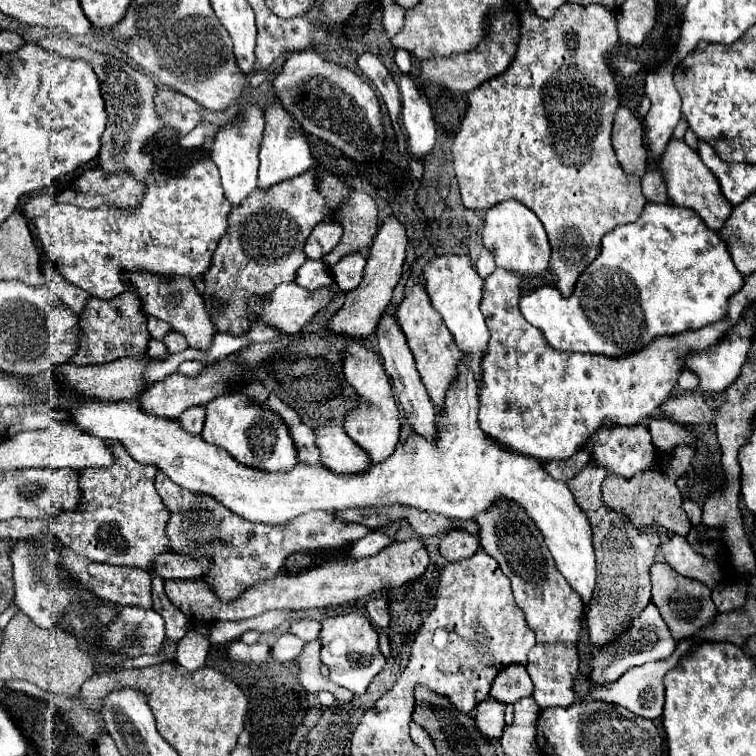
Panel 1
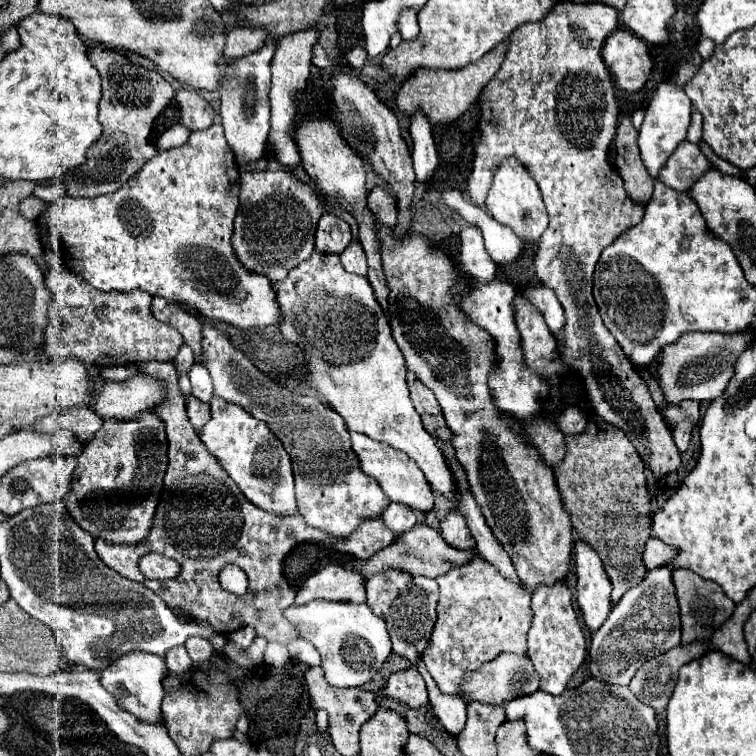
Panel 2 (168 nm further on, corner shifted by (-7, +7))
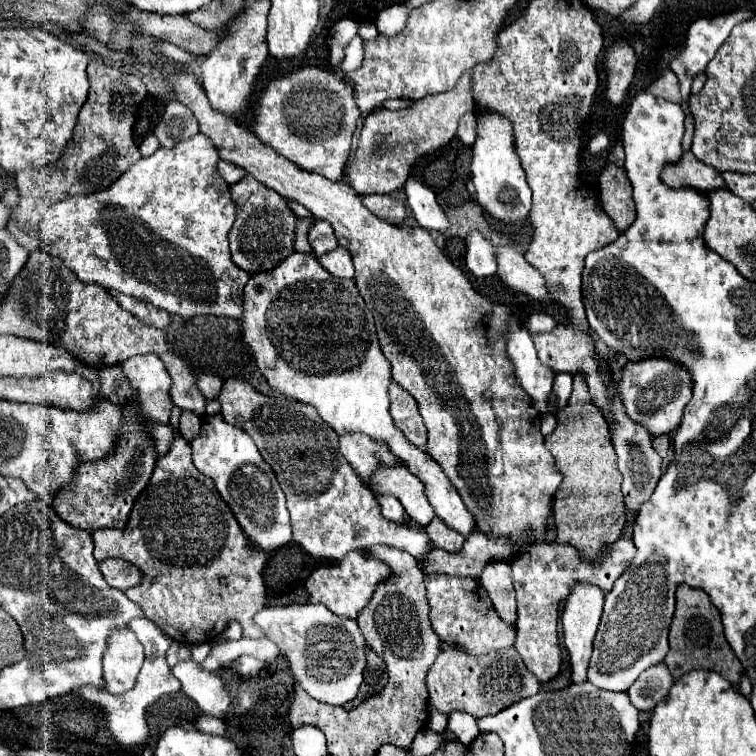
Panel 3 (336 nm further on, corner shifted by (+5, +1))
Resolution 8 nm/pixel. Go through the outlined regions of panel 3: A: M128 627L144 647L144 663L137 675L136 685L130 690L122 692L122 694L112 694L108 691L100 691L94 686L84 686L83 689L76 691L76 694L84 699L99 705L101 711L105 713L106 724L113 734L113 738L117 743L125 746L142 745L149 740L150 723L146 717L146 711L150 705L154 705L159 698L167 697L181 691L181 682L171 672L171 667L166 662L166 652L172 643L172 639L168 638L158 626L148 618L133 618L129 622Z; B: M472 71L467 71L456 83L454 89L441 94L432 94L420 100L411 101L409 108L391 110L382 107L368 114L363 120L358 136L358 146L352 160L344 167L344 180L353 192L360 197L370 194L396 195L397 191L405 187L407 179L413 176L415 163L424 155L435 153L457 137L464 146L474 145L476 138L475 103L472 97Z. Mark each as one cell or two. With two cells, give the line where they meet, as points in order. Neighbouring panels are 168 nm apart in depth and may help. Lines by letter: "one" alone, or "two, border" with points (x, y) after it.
A: one
B: two, border (473, 112), (467, 112), (458, 121), (455, 136)

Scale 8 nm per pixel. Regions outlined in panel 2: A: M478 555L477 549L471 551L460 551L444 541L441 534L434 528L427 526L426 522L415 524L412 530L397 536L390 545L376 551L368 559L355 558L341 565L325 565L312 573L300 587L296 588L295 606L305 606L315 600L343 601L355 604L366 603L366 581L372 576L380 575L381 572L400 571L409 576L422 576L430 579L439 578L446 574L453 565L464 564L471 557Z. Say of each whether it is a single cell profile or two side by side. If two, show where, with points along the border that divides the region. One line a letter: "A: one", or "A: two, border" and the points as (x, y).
A: two, border (342, 567), (356, 572), (365, 581)

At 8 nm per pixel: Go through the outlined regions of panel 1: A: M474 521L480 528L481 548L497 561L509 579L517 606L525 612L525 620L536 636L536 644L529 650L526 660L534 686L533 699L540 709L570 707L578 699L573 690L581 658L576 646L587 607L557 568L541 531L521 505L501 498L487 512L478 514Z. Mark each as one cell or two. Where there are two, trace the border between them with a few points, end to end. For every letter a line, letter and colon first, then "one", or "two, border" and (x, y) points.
A: two, border (536, 644), (562, 641), (575, 646)

